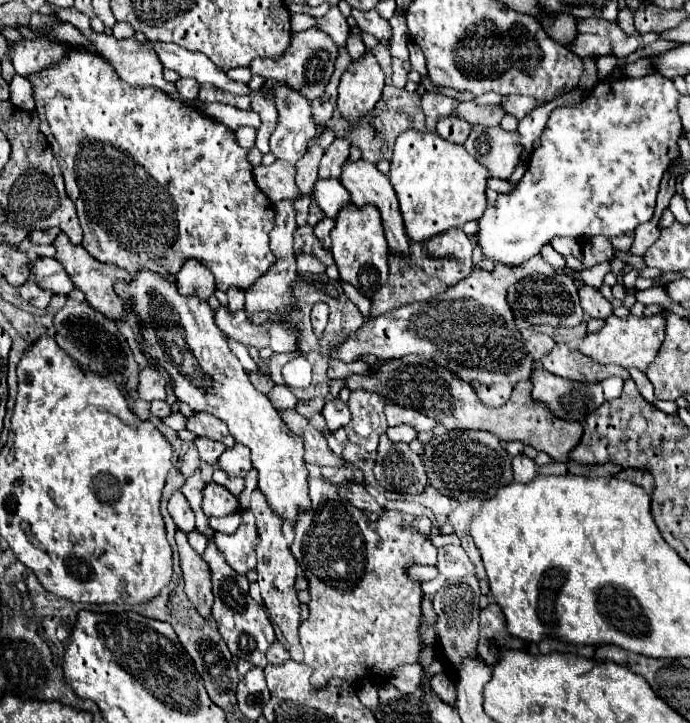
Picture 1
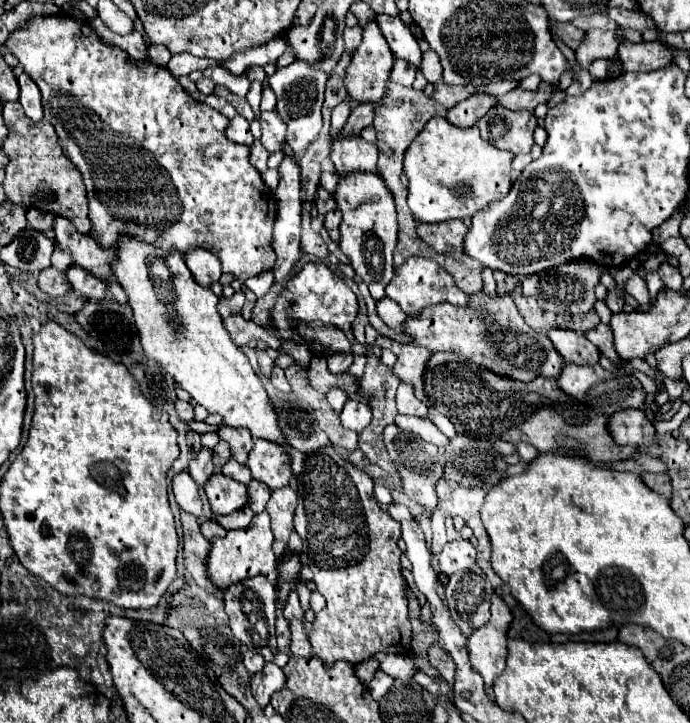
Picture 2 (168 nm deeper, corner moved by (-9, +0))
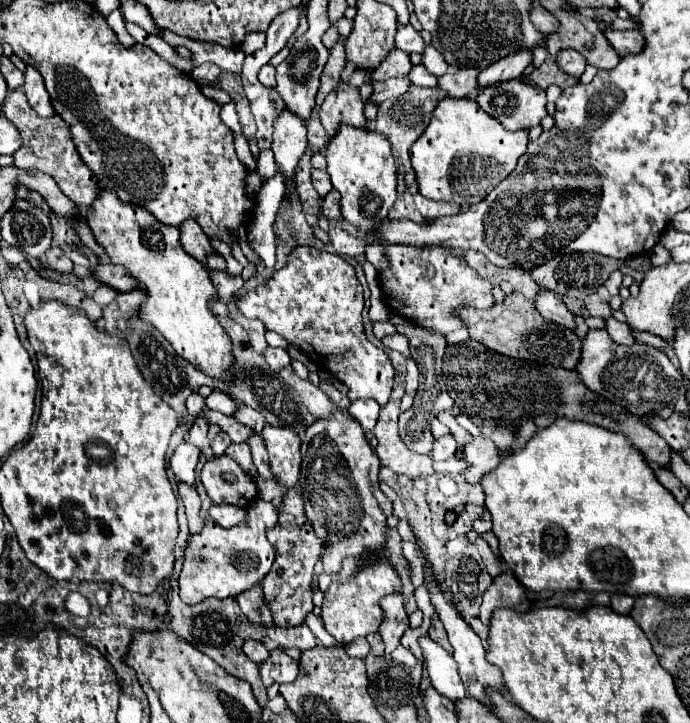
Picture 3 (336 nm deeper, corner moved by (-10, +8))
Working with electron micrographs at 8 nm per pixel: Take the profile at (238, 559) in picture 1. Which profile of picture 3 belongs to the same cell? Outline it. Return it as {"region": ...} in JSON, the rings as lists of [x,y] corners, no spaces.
{"region":[[[257,500],[249,506],[249,514],[243,524],[233,528],[221,528],[215,520],[205,520],[199,534],[193,534],[185,544],[183,570],[179,574],[179,596],[187,604],[199,604],[205,598],[235,598],[263,580],[275,560],[275,550],[267,540],[267,530],[277,520],[277,508],[271,502]]]}

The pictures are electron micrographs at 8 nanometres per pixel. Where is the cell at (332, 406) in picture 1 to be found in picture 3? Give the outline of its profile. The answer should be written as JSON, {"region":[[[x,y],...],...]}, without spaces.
{"region":[[[361,398],[361,400],[355,400],[351,404],[349,414],[359,420],[359,424],[363,426],[365,432],[371,432],[375,428],[375,424],[377,424],[377,418],[379,418],[379,404],[375,400]]]}

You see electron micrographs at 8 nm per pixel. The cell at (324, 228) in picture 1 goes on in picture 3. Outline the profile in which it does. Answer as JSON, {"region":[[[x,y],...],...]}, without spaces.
{"region":[[[331,190],[331,192],[323,198],[323,206],[321,206],[323,216],[327,216],[329,220],[341,220],[339,200],[341,200],[341,194],[339,194],[337,190]]]}

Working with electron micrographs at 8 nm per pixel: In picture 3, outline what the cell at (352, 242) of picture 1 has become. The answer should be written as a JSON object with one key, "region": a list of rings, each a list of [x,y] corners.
{"region":[[[339,124],[337,132],[329,138],[325,146],[327,158],[327,174],[335,190],[341,192],[341,214],[347,222],[355,224],[361,234],[367,234],[367,260],[383,272],[387,268],[387,258],[383,256],[387,244],[373,244],[371,240],[379,240],[371,236],[371,232],[363,232],[363,228],[371,228],[371,224],[379,224],[379,220],[387,218],[387,212],[397,200],[397,174],[393,164],[391,146],[385,134],[369,128],[355,128],[351,124]]]}

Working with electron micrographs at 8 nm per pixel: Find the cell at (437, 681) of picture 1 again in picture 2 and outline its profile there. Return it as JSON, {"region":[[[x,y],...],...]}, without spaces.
{"region":[[[430,646],[428,660],[440,672],[442,680],[446,680],[448,684],[454,684],[454,680],[456,680],[456,664],[440,646]]]}

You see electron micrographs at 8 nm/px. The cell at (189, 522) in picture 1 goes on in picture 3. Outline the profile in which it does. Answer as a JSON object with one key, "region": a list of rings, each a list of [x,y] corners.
{"region":[[[185,440],[175,448],[175,452],[173,452],[171,460],[169,460],[169,466],[175,472],[177,480],[195,486],[197,460],[199,460],[199,448],[193,446],[189,440]]]}

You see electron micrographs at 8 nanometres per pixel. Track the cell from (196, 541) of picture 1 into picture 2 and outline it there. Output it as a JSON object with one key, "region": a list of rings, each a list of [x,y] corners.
{"region":[[[202,520],[200,528],[202,528],[202,534],[206,540],[212,540],[214,536],[226,536],[226,530],[220,524],[216,524],[214,520]]]}

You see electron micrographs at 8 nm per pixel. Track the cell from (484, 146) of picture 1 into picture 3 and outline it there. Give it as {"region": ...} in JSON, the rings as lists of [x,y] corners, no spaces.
{"region":[[[527,76],[499,82],[499,86],[487,86],[477,92],[477,104],[491,116],[495,116],[507,130],[533,128],[547,116],[545,90],[527,86]]]}

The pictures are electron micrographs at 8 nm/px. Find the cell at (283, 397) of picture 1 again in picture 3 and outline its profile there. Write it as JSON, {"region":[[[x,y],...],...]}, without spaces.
{"region":[[[267,346],[265,352],[263,352],[263,356],[265,356],[265,360],[267,360],[267,364],[271,366],[273,372],[279,372],[283,366],[289,366],[291,364],[291,358],[289,358],[287,350],[283,350],[283,348]]]}

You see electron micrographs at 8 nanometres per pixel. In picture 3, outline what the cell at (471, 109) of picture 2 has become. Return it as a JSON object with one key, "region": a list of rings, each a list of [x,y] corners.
{"region":[[[529,48],[507,54],[505,58],[497,60],[495,64],[491,64],[487,70],[479,74],[479,88],[487,84],[497,84],[499,80],[511,80],[515,76],[521,76],[525,68],[531,64],[531,60],[533,60],[533,52]]]}

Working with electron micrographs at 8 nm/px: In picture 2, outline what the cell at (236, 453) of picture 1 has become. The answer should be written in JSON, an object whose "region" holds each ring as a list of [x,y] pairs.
{"region":[[[256,440],[252,452],[248,454],[248,468],[252,476],[270,486],[270,490],[282,488],[292,476],[292,468],[286,468],[286,452],[268,440]]]}

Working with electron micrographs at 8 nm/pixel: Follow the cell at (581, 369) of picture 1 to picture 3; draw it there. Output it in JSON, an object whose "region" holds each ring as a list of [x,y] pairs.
{"region":[[[541,288],[535,298],[535,308],[541,312],[541,316],[545,320],[551,320],[555,324],[563,324],[565,328],[571,328],[571,330],[575,328],[575,316],[567,310],[563,300],[555,292]]]}

